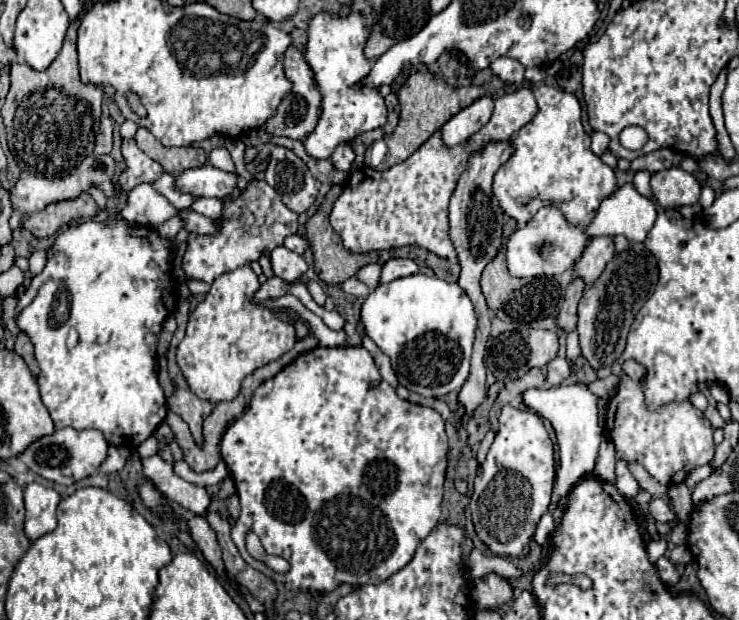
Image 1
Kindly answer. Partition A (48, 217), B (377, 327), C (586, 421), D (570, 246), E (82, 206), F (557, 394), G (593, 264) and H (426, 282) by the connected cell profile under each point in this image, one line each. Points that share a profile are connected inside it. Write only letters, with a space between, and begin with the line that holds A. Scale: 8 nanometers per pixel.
A E
B H
C F
D
G

